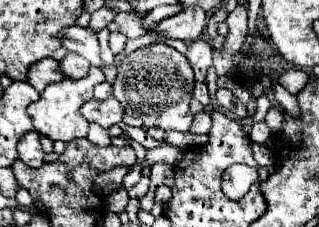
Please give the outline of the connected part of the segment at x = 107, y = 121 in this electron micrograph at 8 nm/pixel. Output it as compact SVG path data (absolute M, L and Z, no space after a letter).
M115 97L103 101L89 99L85 101L85 105L81 105L81 113L89 123L97 123L103 129L119 125L123 121L123 107Z

